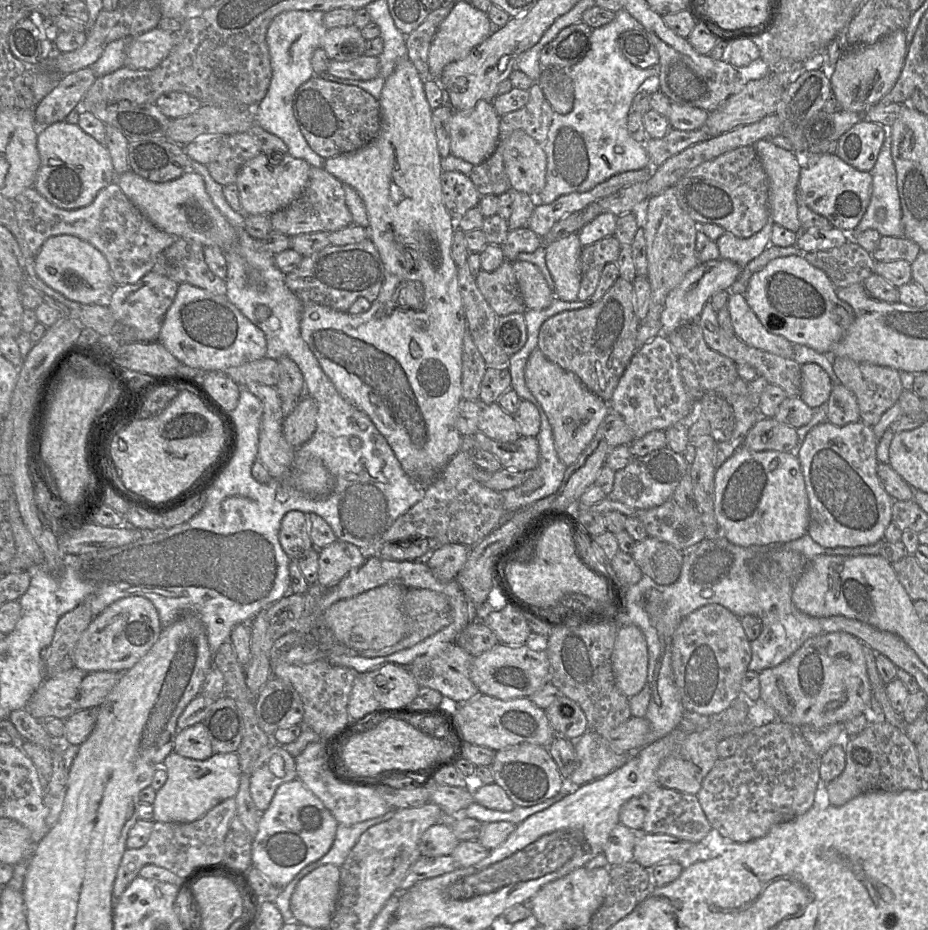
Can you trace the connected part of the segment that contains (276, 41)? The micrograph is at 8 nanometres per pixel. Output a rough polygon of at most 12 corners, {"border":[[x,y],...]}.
{"border":[[292,10],[269,24],[272,78],[255,121],[288,154],[324,168],[293,112],[296,90],[328,30],[323,11]]}

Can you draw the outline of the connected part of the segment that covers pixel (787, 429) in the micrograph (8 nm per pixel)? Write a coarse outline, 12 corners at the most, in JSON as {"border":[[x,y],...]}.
{"border":[[759,419],[743,447],[798,454],[797,429]]}

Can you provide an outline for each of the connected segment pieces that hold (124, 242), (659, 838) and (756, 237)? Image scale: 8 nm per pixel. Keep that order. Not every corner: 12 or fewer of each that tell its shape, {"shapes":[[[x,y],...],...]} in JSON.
{"shapes":[[[115,181],[91,204],[59,208],[33,187],[12,201],[33,255],[76,236],[118,285],[138,282],[176,235]],[[638,833],[633,860],[643,868],[679,861],[693,842]],[[772,220],[750,238],[716,224],[703,233],[743,270],[771,244]]]}

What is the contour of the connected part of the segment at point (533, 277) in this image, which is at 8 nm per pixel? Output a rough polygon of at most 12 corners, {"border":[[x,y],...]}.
{"border":[[513,269],[527,310],[547,308],[555,295],[540,269]]}

